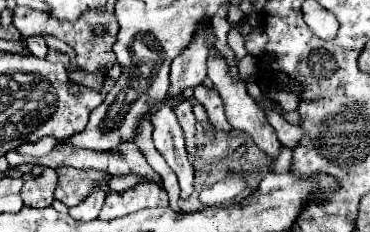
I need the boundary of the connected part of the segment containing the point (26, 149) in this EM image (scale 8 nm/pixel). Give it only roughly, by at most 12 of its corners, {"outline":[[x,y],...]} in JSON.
{"outline":[[55,138],[23,144],[16,151],[24,156],[42,157],[56,144]]}

